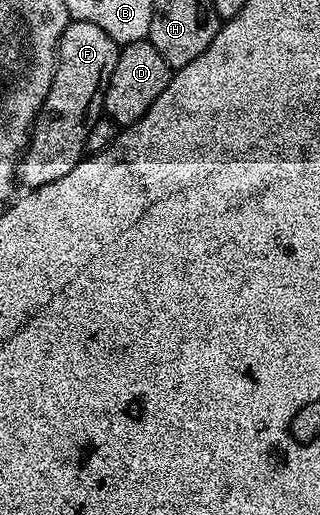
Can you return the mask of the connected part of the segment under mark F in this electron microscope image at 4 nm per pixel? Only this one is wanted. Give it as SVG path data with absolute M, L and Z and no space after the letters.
M71 20L67 25L64 35L60 35L58 65L54 68L52 85L30 134L28 148L18 159L16 181L19 186L26 185L22 187L27 190L39 189L44 183L52 183L52 179L60 179L60 175L68 175L68 171L72 171L72 167L76 167L76 163L82 160L86 153L88 131L92 131L92 127L104 113L104 95L108 79L112 79L112 71L116 68L119 48L111 37L104 35L104 31L96 27L96 23Z

